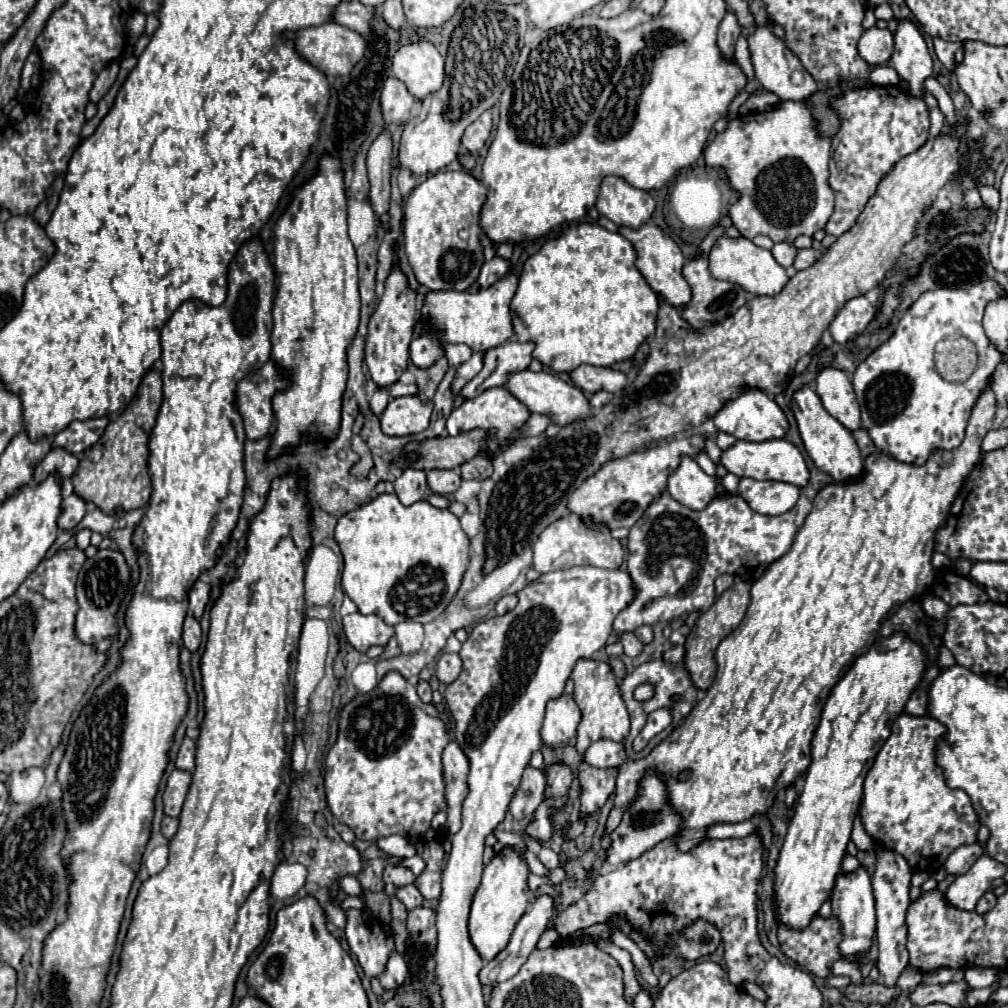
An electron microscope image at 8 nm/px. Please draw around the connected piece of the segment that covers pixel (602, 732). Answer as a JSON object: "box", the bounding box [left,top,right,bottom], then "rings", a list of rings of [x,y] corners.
{"box":[572,659,630,753],"rings":[[[580,659],[572,669],[572,679],[574,679],[574,697],[582,711],[582,719],[578,723],[578,735],[576,735],[578,753],[584,753],[584,749],[588,749],[588,745],[598,739],[624,741],[624,737],[630,731],[630,719],[616,677],[612,673],[612,667],[606,661]]]}

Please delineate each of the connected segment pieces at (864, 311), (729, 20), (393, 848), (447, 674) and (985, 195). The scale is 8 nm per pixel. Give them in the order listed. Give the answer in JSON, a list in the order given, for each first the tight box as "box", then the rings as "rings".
[{"box":[828,295,874,343],"rings":[[[860,295],[860,297],[850,299],[840,309],[836,319],[830,323],[828,331],[836,343],[846,343],[858,337],[868,327],[872,317],[874,317],[874,307],[868,303],[864,295]]]},{"box":[718,11,740,57],"rings":[[[728,11],[718,29],[718,47],[722,49],[722,53],[726,57],[734,55],[734,45],[736,45],[738,35],[740,35],[740,25],[738,25],[736,17],[732,17],[732,13]]]},{"box":[378,835,416,857],"rings":[[[390,835],[390,837],[378,839],[378,847],[386,855],[398,855],[398,857],[414,857],[416,855],[416,847],[400,835]]]},{"box":[436,653,462,685],"rings":[[[442,653],[436,661],[436,677],[444,683],[450,685],[462,669],[462,661],[458,657],[458,653]]]},{"box":[978,187,1000,211],"rings":[[[978,187],[978,191],[980,191],[980,195],[982,195],[984,205],[986,205],[986,207],[990,207],[992,211],[996,211],[996,209],[998,209],[998,205],[1000,205],[998,189],[994,189],[994,187]]]}]

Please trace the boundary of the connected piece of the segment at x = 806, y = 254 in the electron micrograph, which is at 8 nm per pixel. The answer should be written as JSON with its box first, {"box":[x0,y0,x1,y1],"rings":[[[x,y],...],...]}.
{"box":[794,247,820,271],"rings":[[[808,247],[808,249],[798,249],[798,255],[796,255],[796,259],[794,259],[794,267],[800,271],[800,269],[806,269],[806,267],[810,267],[816,259],[820,257],[820,253],[816,251],[816,249],[812,249],[812,247]]]}

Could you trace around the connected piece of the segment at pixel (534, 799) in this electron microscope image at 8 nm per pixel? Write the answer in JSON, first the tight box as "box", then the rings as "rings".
{"box":[510,767,544,819],"rings":[[[526,767],[520,787],[516,789],[512,801],[510,801],[510,813],[514,819],[528,819],[536,805],[544,799],[544,773],[534,767]]]}

